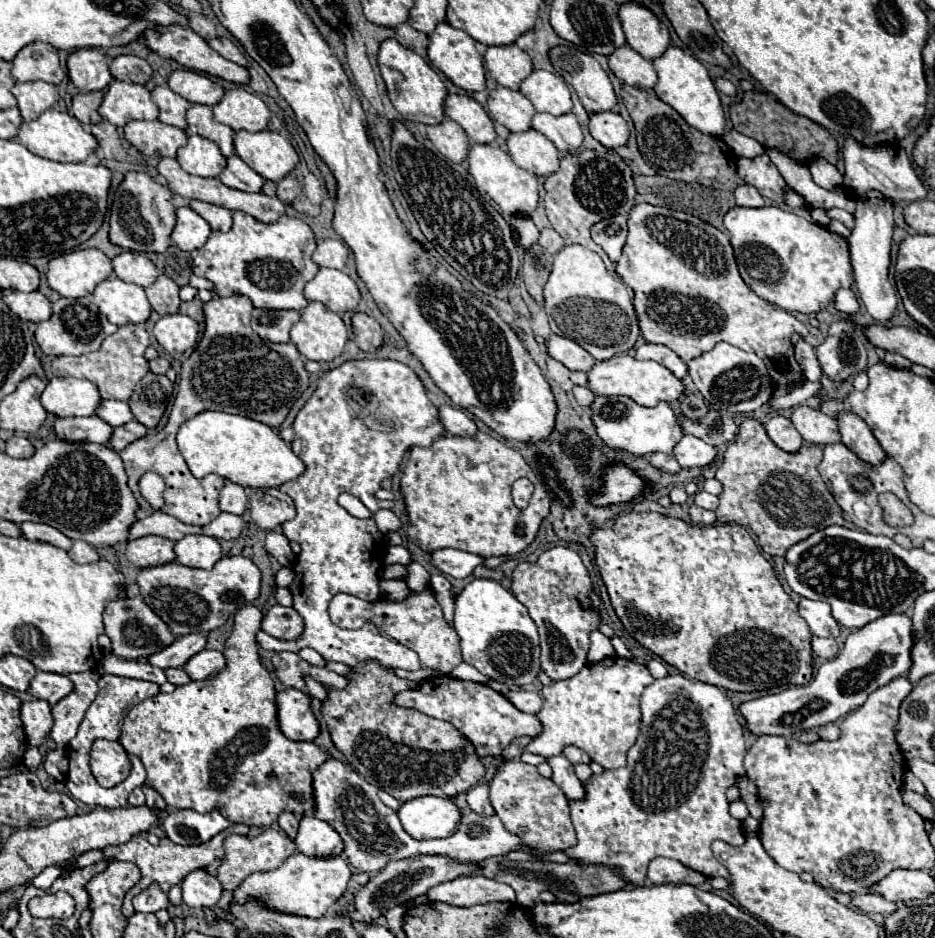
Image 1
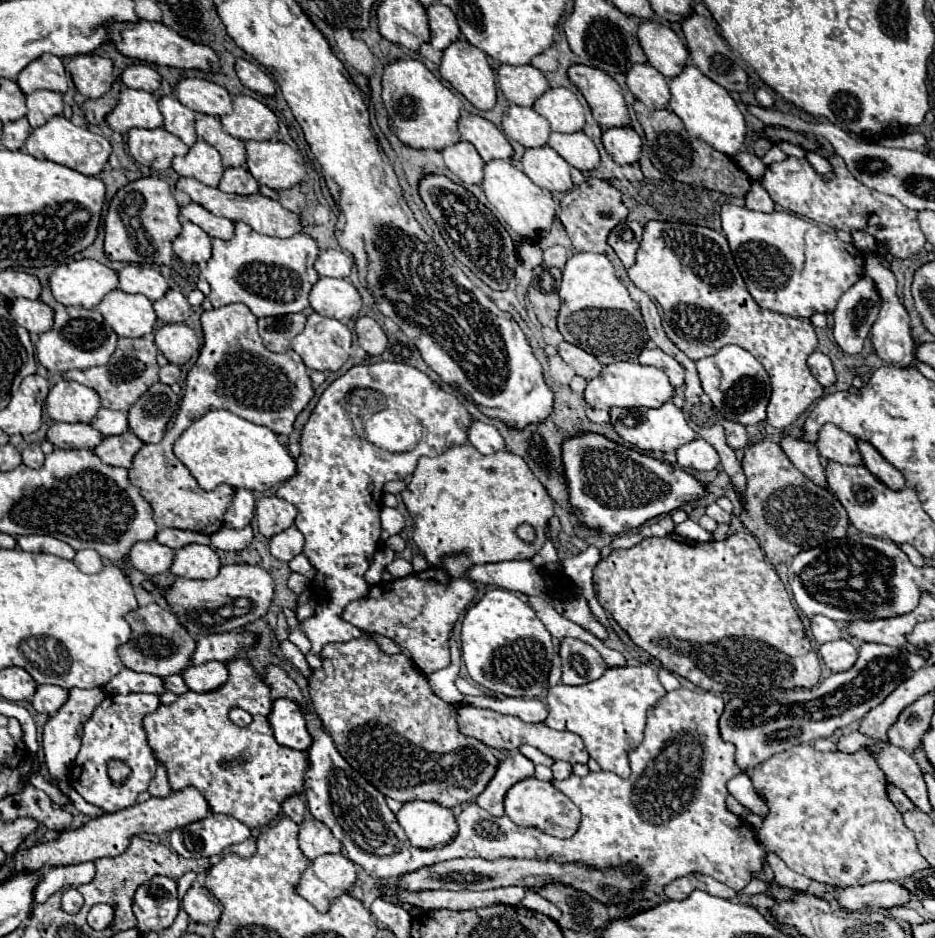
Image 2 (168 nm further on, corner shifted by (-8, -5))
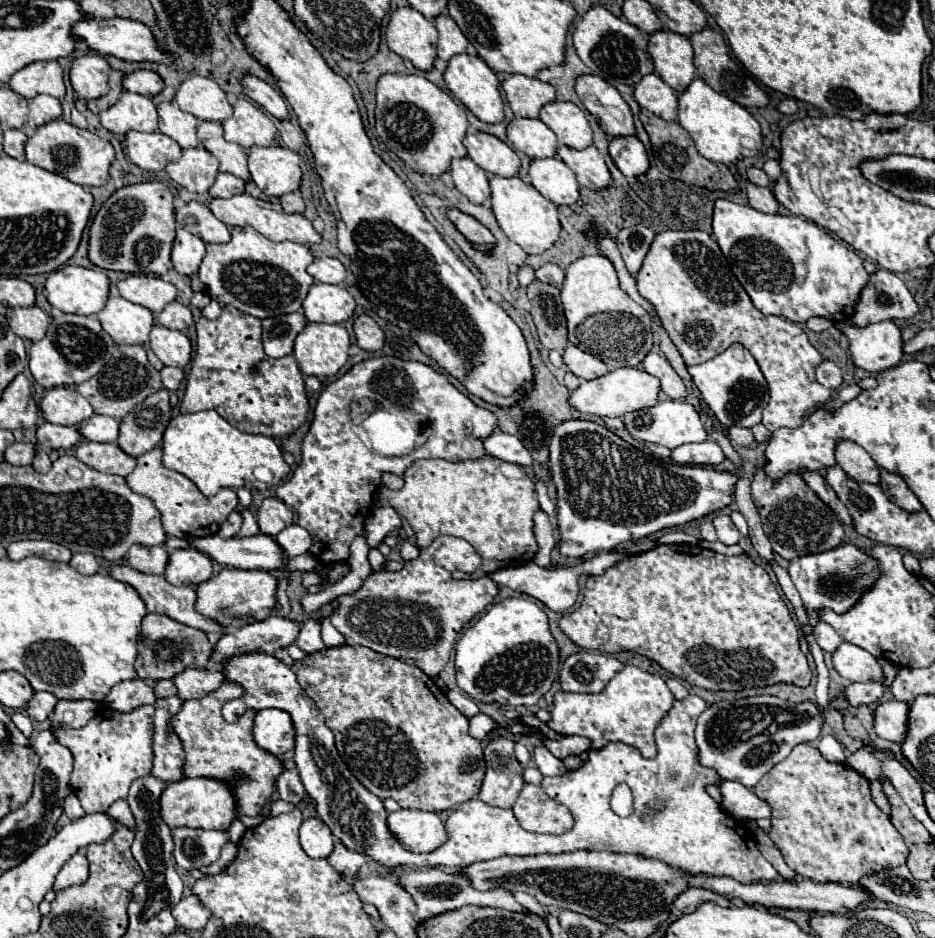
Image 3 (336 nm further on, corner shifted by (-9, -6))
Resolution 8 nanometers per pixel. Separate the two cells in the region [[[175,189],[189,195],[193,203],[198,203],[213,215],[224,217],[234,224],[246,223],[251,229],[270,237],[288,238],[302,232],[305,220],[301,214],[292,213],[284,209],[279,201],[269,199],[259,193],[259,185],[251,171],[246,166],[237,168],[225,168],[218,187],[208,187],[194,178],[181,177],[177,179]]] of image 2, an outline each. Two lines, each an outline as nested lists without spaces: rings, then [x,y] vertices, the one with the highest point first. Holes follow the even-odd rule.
[[[243,166],[225,168],[217,189],[220,189],[223,193],[248,196],[258,193],[259,185],[252,177],[251,171],[248,171],[246,166]]]
[[[184,177],[177,179],[175,189],[188,194],[193,203],[202,205],[202,207],[213,213],[213,215],[224,217],[234,224],[236,222],[246,223],[251,229],[262,235],[282,239],[292,237],[302,232],[305,223],[305,220],[302,221],[304,218],[302,214],[292,213],[292,211],[284,209],[279,201],[269,199],[269,197],[261,195],[259,192],[248,196],[223,193],[217,187],[208,187],[194,178]]]

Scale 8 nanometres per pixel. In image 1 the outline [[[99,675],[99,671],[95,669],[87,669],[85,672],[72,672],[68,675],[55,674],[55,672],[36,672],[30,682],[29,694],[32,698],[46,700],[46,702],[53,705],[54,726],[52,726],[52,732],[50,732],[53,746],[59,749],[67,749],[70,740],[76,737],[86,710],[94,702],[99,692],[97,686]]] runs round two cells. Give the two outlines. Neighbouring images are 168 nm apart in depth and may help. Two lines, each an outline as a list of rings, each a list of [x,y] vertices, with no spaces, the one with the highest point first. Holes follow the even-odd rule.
[[[95,669],[68,674],[68,678],[74,684],[74,690],[53,704],[54,726],[50,732],[53,746],[67,749],[70,740],[76,737],[86,710],[94,702],[99,692],[97,686],[99,675],[99,671]]]
[[[37,671],[29,686],[32,698],[46,700],[51,705],[68,696],[72,690],[74,684],[68,675],[55,672]]]

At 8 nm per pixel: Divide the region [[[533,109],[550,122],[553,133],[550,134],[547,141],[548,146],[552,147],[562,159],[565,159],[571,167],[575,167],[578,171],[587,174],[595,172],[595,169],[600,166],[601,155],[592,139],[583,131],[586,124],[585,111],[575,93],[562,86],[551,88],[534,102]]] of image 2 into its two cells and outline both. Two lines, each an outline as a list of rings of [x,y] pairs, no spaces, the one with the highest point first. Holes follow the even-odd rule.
[[[551,88],[534,102],[534,111],[545,117],[553,132],[577,133],[585,128],[585,111],[570,89]]]
[[[583,130],[569,134],[553,132],[547,144],[578,171],[591,174],[600,166],[601,155],[598,148]]]

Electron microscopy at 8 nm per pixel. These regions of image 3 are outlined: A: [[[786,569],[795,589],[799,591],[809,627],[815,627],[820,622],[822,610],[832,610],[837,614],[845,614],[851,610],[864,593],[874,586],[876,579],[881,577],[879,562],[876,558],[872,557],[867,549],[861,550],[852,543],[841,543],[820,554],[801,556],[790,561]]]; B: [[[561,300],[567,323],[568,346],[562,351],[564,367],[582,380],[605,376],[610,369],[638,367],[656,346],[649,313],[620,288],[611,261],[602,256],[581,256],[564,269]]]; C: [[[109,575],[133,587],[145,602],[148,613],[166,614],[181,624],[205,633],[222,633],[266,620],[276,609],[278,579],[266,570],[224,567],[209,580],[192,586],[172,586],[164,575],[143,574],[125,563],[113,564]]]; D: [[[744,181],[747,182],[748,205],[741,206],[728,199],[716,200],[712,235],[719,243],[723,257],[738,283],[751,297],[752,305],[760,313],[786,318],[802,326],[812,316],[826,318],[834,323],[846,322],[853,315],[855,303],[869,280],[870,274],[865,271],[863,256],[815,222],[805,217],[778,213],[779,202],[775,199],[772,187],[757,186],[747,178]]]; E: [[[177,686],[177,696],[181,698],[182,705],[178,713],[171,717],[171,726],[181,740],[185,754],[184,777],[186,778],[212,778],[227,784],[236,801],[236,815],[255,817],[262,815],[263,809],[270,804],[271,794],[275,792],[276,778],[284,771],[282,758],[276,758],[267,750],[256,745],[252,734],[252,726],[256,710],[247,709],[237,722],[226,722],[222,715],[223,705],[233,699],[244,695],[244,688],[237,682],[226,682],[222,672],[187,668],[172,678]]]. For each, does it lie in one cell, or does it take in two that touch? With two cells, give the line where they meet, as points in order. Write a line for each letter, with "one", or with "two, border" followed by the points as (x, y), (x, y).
A: one
B: two, border (568, 343), (570, 342), (591, 353), (610, 368)
C: two, border (196, 585), (193, 607), (205, 617), (212, 618), (223, 631)
D: two, border (748, 205), (765, 213), (778, 213)
E: two, border (225, 682), (200, 698), (184, 699), (182, 701)

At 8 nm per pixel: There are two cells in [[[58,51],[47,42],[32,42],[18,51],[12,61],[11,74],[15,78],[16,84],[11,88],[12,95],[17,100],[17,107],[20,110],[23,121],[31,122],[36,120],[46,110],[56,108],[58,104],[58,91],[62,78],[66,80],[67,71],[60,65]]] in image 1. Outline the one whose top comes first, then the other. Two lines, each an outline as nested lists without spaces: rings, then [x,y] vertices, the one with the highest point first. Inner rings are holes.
[[[32,42],[18,51],[12,61],[11,74],[17,82],[43,80],[60,88],[67,71],[60,65],[58,51],[47,42]]]
[[[43,80],[31,82],[17,82],[11,88],[12,95],[17,100],[17,107],[20,110],[23,121],[31,122],[36,120],[46,110],[56,108],[58,104],[58,91],[56,85]]]

